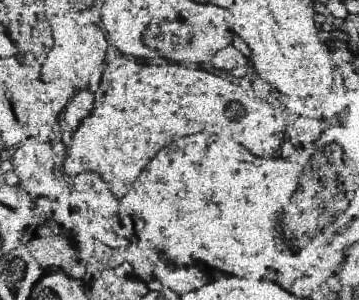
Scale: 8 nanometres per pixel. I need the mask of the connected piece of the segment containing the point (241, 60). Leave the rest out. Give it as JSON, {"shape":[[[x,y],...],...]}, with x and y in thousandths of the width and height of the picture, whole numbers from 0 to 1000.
{"shape":[[[632,157],[632,163],[621,163],[616,177],[599,183],[593,217],[604,230],[621,230],[621,237],[649,237],[660,223],[688,223],[694,197],[677,177],[666,177],[655,157]]]}

